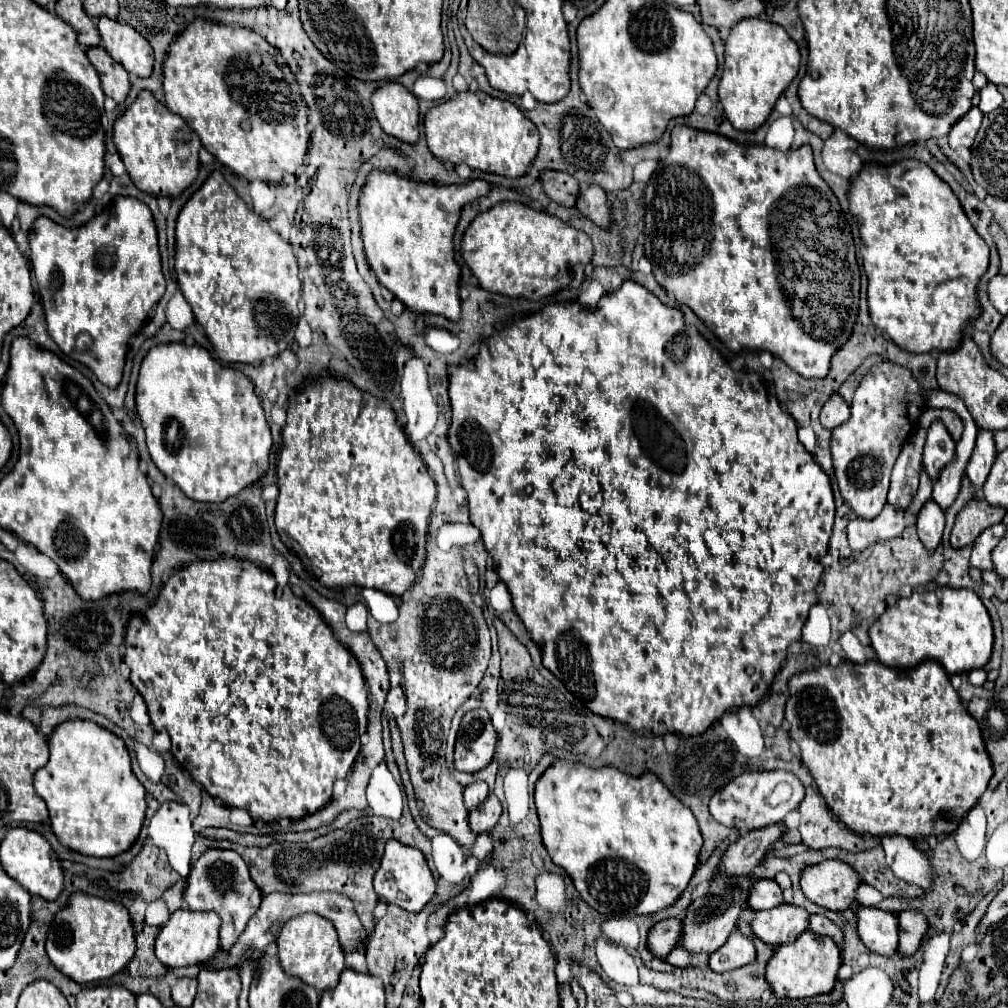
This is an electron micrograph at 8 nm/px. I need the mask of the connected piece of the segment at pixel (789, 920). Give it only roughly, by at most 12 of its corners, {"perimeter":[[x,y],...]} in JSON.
{"perimeter":[[791,904],[755,912],[751,932],[767,946],[791,944],[809,914]]}

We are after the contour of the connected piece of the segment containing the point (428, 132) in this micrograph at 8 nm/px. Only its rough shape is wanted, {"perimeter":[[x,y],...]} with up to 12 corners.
{"perimeter":[[459,92],[425,114],[429,150],[517,178],[539,148],[509,100]]}

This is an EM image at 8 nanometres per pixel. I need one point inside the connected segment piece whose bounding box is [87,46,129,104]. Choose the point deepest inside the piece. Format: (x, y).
(115, 81)

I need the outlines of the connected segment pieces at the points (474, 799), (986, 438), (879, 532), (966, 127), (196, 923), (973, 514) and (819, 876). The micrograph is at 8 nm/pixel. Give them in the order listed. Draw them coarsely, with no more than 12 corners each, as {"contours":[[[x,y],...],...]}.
{"contours":[[[485,782],[465,788],[465,808],[475,810],[489,796]],[[979,430],[969,462],[975,496],[997,458],[993,434]],[[885,504],[871,522],[847,526],[851,550],[897,538],[905,528],[901,510]],[[971,108],[949,132],[949,146],[971,148],[981,110]],[[177,910],[155,940],[169,968],[219,950],[219,916]],[[973,498],[957,514],[953,548],[971,546],[981,530],[999,524],[1003,508]],[[839,860],[805,866],[805,898],[827,910],[855,904],[859,874]]]}

